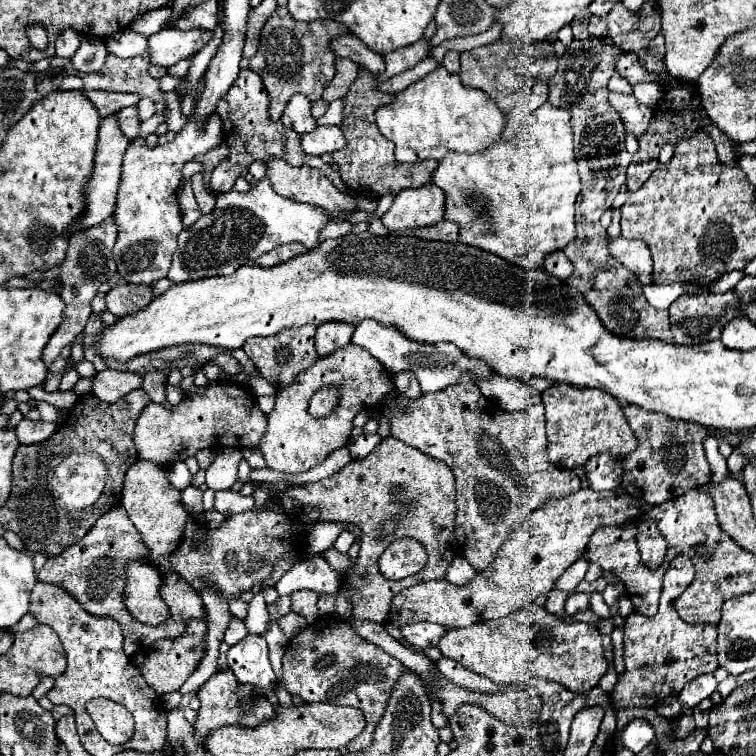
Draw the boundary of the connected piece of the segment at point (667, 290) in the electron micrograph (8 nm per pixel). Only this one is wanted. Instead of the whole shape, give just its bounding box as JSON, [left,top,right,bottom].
[642,282,686,310]

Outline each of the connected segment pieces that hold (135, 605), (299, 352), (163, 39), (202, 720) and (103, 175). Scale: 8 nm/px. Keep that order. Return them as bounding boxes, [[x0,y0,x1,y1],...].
[[124,560,170,624],[244,326,318,388],[148,30,212,66],[196,669,274,742],[78,114,130,226]]

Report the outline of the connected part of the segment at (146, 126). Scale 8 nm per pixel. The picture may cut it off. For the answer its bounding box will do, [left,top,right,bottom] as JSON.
[140,110,166,134]

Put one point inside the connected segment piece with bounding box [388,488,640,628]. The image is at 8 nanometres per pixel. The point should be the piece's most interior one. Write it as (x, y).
(556, 534)

